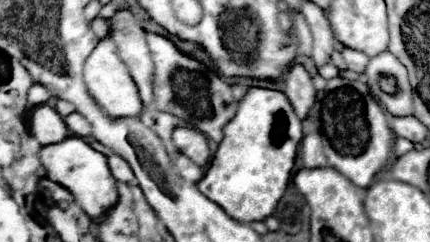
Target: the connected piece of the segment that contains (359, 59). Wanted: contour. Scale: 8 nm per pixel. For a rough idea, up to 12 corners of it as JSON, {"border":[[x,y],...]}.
{"border":[[344,47],[348,69],[362,73],[368,65],[368,55],[362,51]]}

